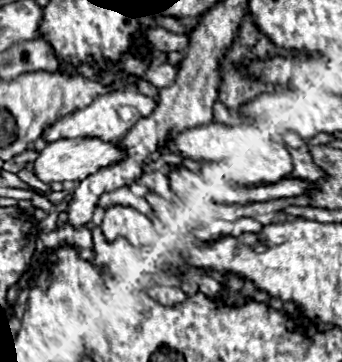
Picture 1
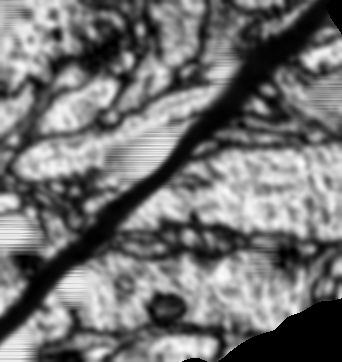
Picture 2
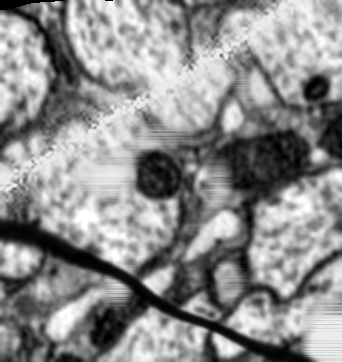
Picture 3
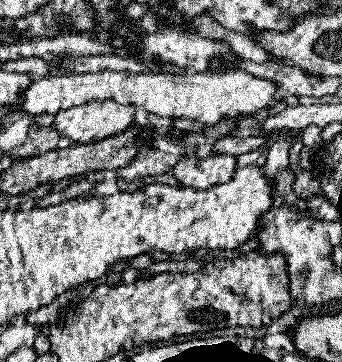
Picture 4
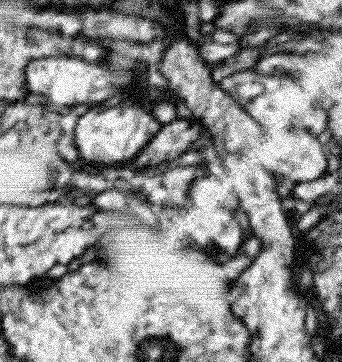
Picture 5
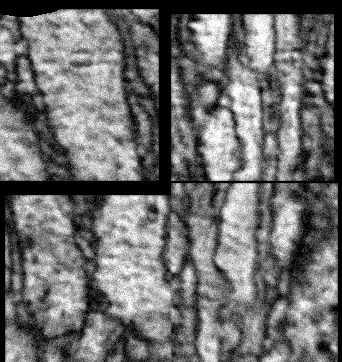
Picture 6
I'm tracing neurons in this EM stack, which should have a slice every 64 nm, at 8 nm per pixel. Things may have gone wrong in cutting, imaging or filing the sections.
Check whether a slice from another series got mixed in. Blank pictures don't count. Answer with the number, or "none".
3

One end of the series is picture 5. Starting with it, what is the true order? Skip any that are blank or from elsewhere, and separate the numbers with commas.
5, 1, 2, 4, 6

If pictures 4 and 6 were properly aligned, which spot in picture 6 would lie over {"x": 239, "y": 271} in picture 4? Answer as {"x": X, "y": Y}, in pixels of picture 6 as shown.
{"x": 74, "y": 282}

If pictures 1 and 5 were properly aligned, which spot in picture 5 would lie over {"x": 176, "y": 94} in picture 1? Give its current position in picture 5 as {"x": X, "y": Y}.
{"x": 196, "y": 66}

